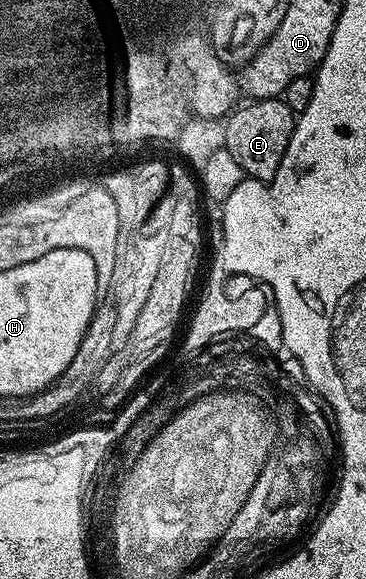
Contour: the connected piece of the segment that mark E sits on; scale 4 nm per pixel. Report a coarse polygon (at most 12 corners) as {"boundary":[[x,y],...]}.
{"boundary":[[284,98],[238,106],[224,150],[246,176],[273,178],[295,113]]}

